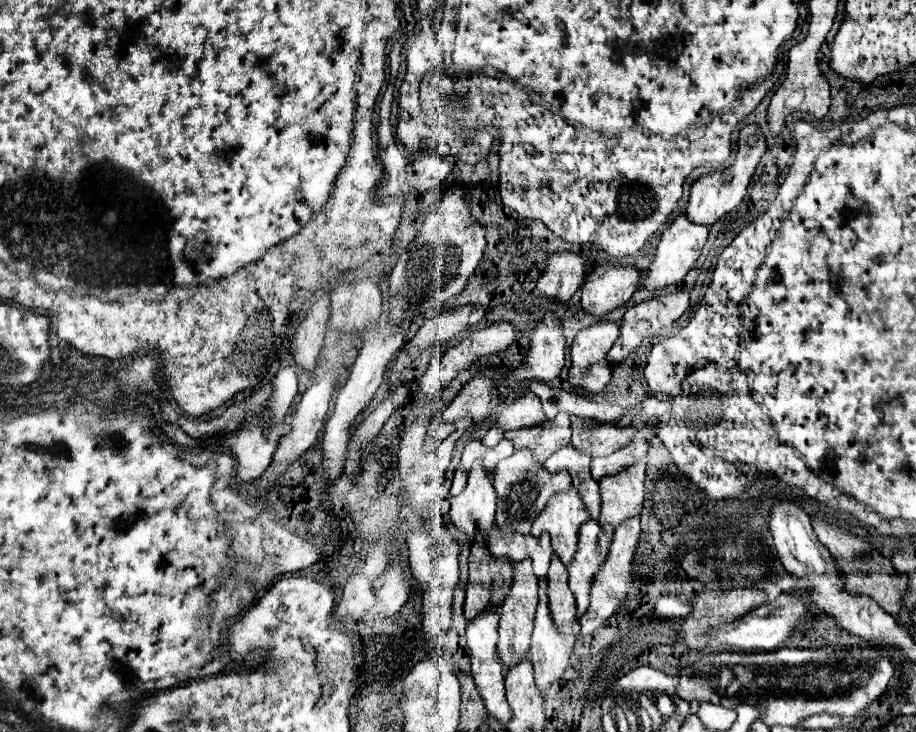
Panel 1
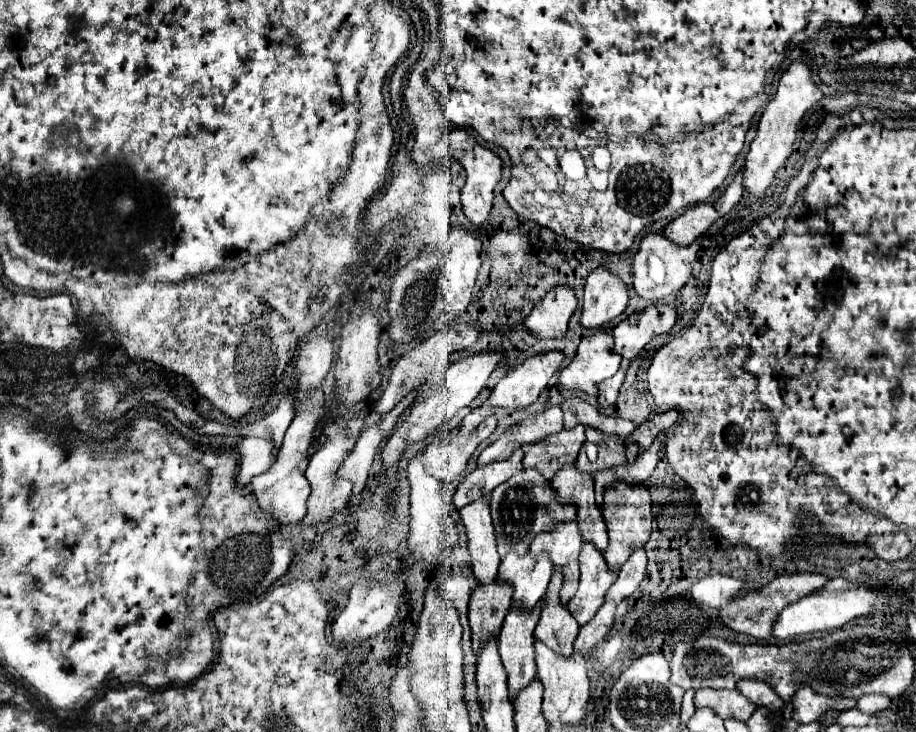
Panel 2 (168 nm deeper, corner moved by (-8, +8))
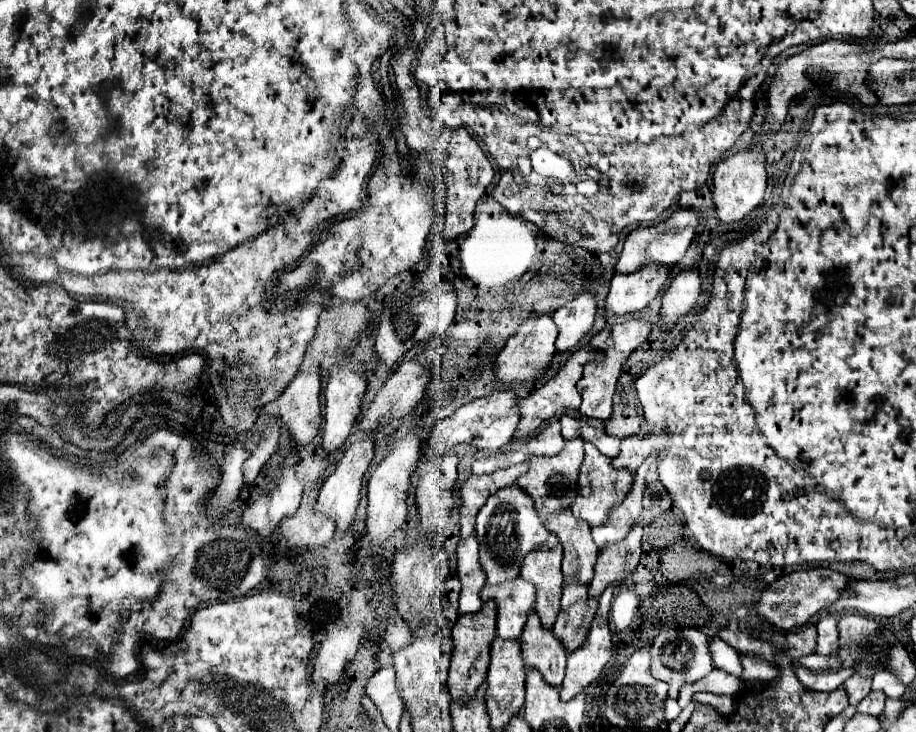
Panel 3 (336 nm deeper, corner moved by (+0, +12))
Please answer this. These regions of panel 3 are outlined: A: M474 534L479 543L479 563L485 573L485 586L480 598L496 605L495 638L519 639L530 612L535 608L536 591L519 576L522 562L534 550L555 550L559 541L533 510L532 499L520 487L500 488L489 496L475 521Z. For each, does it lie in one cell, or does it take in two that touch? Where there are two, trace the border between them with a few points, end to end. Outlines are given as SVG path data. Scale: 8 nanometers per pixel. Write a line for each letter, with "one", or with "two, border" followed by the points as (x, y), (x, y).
A: two, border (518, 577), (498, 584), (485, 584)

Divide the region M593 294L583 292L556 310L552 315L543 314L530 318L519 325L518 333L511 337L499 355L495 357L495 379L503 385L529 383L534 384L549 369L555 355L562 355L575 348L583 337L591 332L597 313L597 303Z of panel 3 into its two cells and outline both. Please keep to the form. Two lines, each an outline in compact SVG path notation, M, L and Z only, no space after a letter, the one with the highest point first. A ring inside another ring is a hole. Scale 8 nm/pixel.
M583 292L551 315L557 328L555 355L575 348L591 332L597 313L596 302L593 294Z
M543 314L530 318L519 325L518 333L511 337L499 355L495 357L495 379L503 385L529 383L534 384L549 369L550 361L554 357L555 342L557 338L556 324L551 315Z

